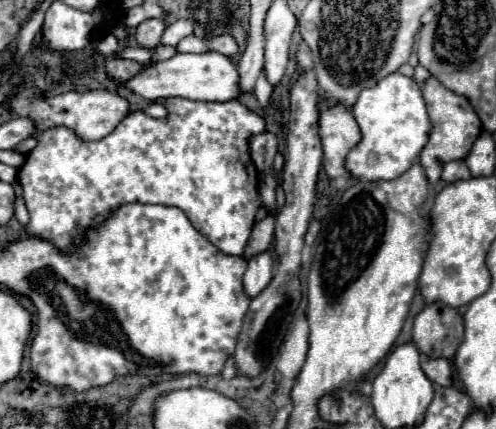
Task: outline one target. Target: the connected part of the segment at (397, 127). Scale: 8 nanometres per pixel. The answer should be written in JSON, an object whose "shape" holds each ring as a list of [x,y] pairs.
{"shape":[[[389,74],[377,86],[365,88],[357,104],[353,106],[353,116],[361,128],[361,142],[347,156],[349,174],[365,180],[393,180],[407,172],[415,164],[421,148],[429,140],[431,120],[427,116],[425,100],[421,88],[413,78],[403,74]]]}

